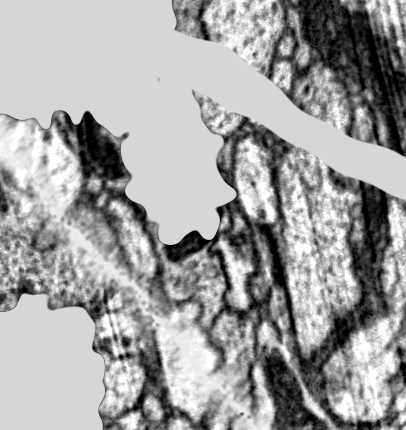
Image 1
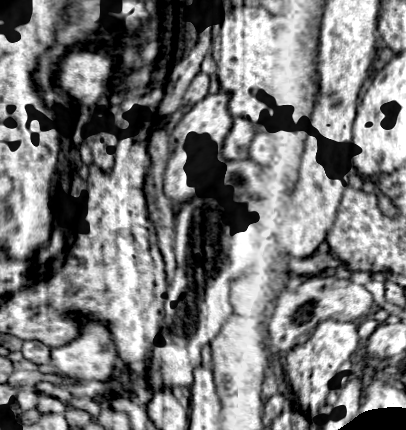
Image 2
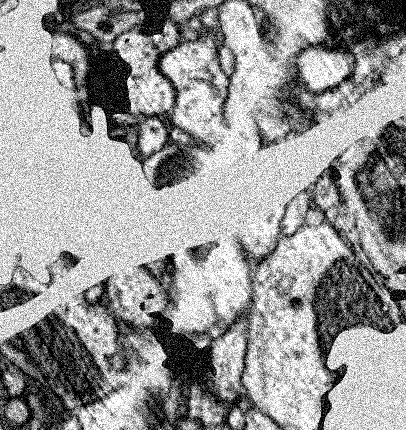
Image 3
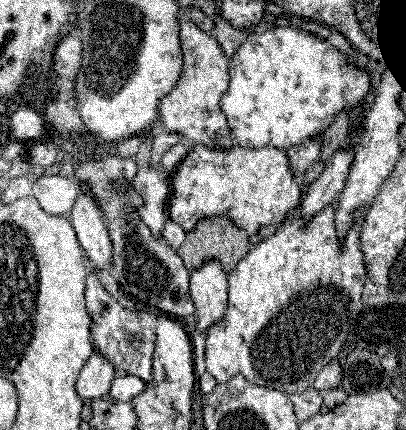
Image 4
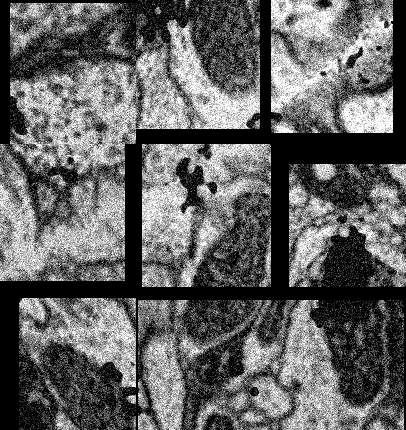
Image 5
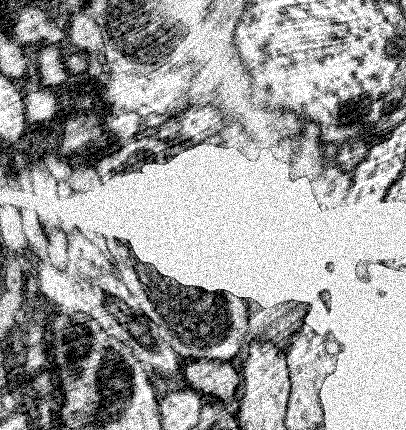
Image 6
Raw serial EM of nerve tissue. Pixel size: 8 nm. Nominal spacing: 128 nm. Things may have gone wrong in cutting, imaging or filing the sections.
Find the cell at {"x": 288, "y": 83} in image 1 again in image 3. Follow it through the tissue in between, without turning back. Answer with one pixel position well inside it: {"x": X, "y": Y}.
{"x": 225, "y": 59}

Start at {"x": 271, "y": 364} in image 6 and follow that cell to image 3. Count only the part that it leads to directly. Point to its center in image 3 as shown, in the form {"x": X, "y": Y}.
{"x": 135, "y": 296}

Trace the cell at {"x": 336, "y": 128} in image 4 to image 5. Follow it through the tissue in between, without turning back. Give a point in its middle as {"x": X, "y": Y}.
{"x": 45, "y": 197}

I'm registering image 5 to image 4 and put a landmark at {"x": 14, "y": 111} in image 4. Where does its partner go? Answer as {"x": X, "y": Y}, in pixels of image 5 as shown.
{"x": 309, "y": 123}

